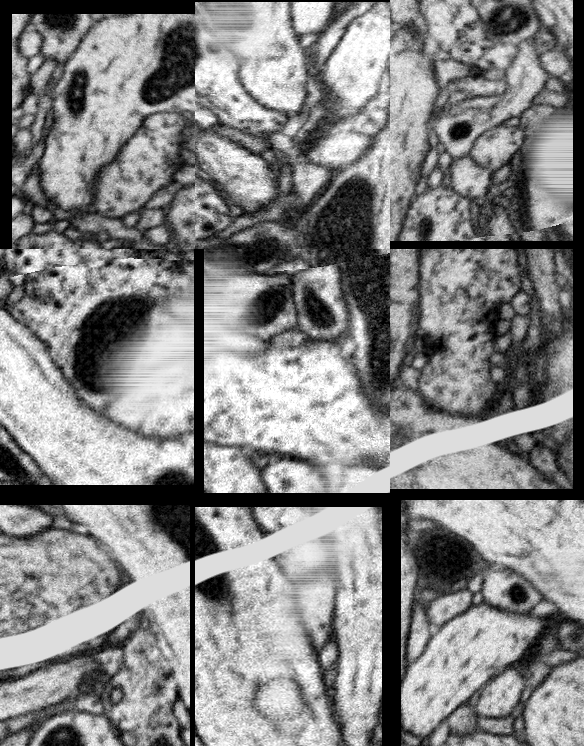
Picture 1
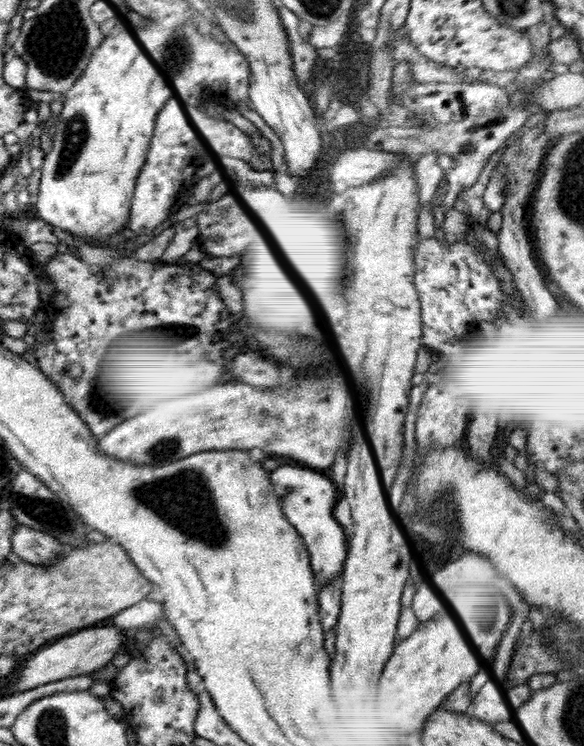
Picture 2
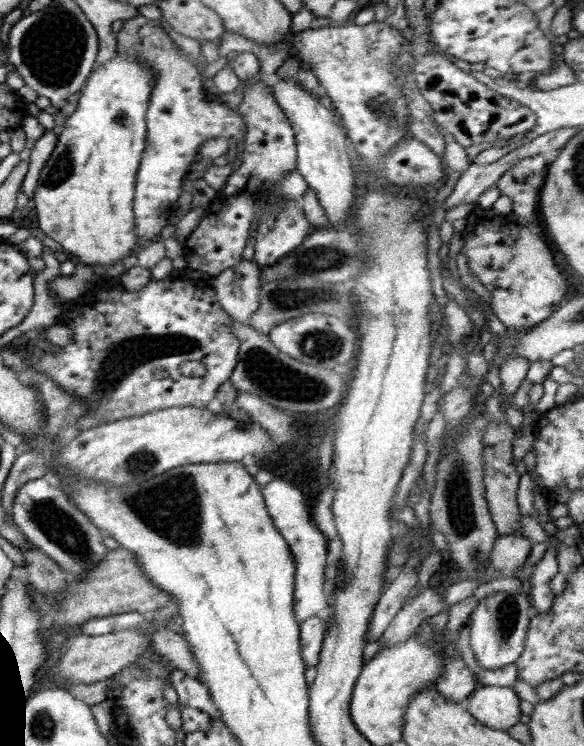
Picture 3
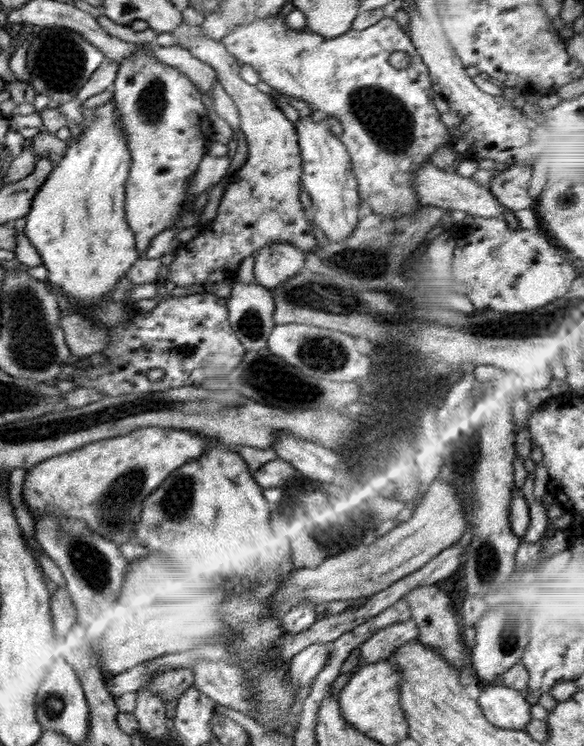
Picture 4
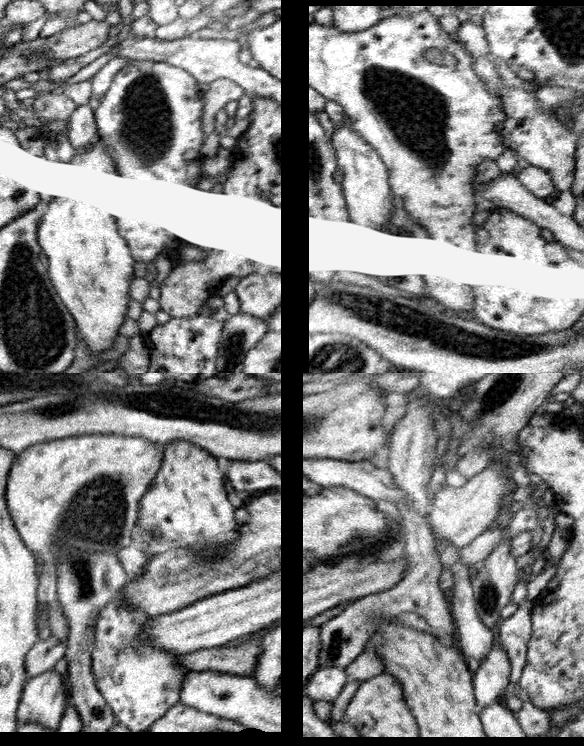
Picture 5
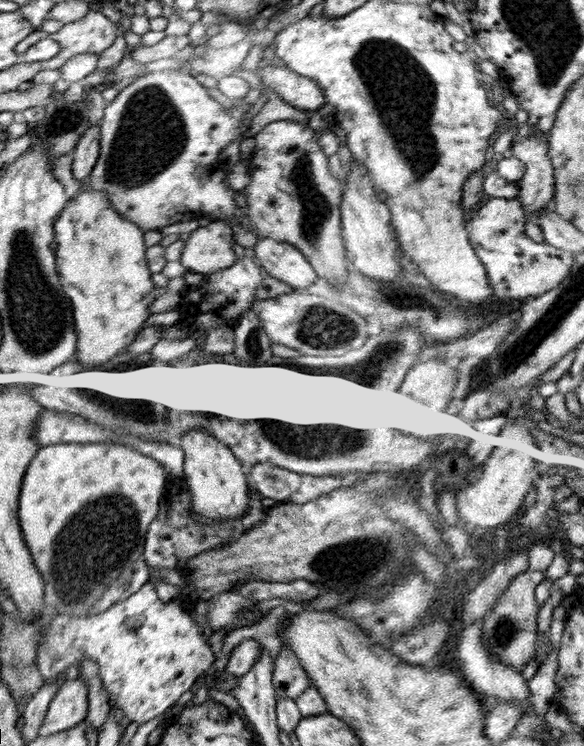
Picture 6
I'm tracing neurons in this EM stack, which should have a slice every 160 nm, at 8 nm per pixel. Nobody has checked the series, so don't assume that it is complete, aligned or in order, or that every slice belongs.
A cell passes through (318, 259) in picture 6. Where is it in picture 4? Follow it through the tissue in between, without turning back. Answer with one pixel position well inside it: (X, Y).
(262, 206)

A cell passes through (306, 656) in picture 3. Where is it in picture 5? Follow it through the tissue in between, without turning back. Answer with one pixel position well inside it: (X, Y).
(327, 684)

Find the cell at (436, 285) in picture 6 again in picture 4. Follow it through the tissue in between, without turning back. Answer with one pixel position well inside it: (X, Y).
(390, 124)

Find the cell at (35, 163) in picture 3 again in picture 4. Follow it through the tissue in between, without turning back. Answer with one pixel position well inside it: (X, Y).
(4, 204)

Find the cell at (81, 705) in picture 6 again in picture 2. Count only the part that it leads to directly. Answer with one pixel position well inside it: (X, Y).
(72, 733)

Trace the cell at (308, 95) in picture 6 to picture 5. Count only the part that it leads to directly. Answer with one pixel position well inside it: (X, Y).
(208, 60)

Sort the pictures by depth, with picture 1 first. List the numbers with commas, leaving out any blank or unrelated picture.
1, 2, 3, 4, 5, 6

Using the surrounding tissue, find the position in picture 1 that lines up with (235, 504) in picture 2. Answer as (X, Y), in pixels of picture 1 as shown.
(222, 518)

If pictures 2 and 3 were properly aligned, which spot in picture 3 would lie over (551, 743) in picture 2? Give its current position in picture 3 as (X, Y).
(571, 730)

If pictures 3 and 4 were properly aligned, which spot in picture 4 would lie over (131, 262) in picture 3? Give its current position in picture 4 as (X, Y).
(120, 270)

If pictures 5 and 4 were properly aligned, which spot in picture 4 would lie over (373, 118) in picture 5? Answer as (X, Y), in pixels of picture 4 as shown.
(349, 133)

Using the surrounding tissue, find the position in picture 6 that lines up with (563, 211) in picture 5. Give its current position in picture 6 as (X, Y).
(544, 200)

